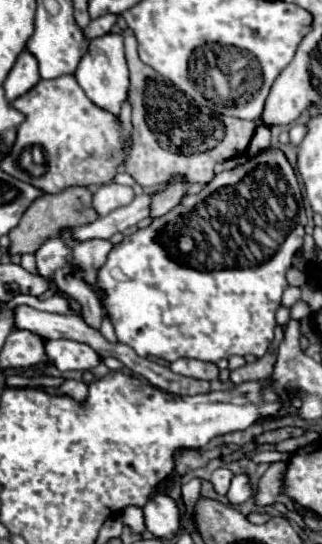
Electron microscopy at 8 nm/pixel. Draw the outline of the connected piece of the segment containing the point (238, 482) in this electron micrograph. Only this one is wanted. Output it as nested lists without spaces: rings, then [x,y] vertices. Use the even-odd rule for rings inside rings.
[[[235,475],[227,493],[227,499],[231,505],[241,505],[245,503],[249,497],[253,495],[253,489],[249,485],[249,477],[247,475]]]

